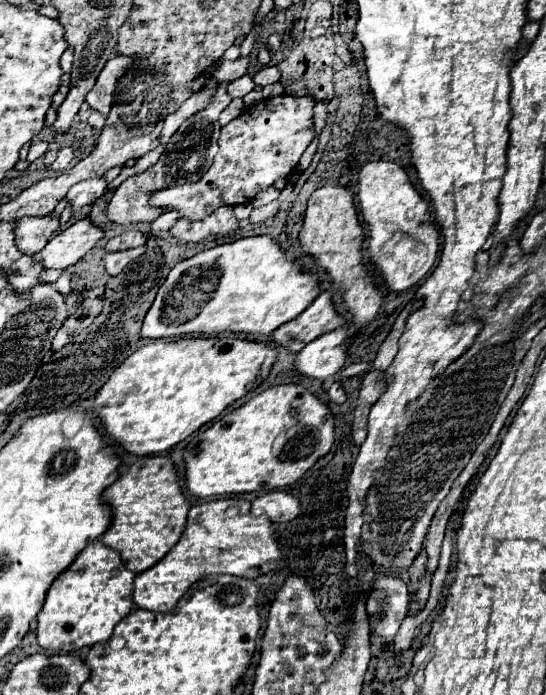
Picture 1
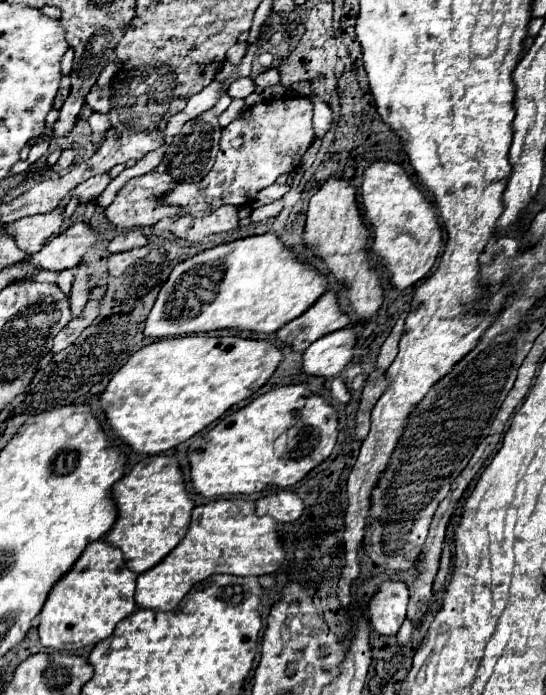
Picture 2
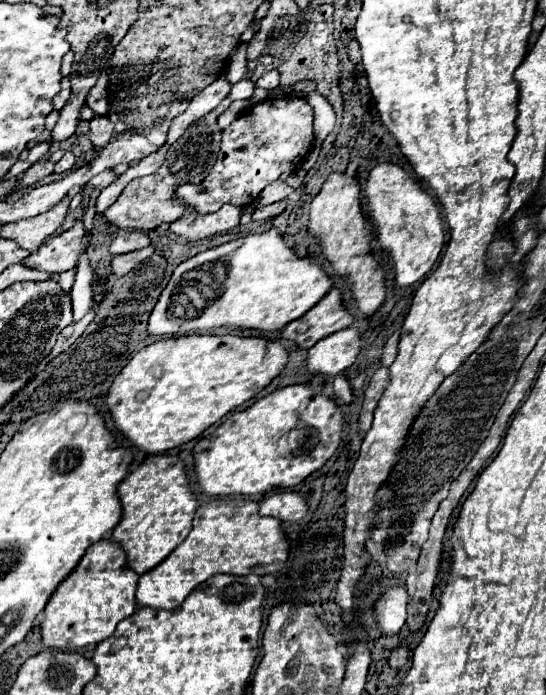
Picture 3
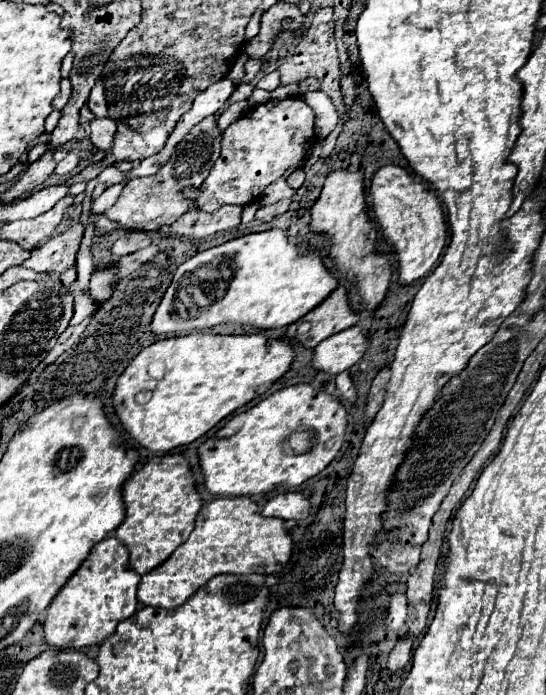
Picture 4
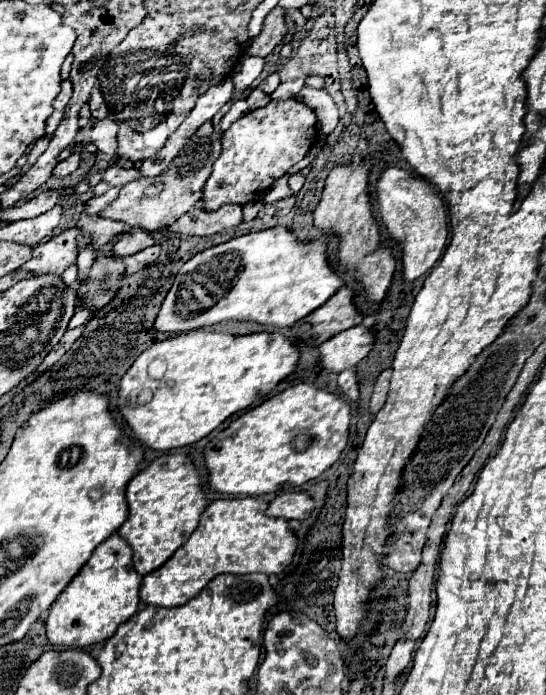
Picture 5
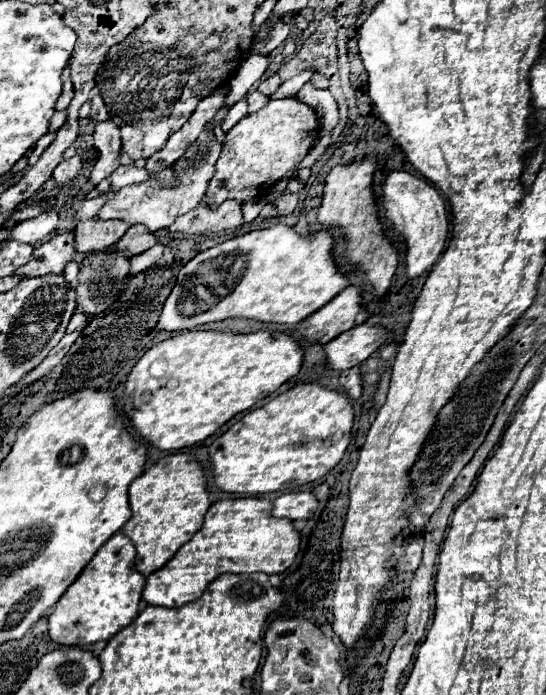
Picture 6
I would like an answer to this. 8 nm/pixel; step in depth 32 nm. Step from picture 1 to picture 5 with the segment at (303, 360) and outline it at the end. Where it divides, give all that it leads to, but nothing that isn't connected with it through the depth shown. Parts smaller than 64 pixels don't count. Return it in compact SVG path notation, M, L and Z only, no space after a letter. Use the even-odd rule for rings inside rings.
M352 326L318 346L318 366L328 372L342 372L356 366L372 348L374 334L364 326Z

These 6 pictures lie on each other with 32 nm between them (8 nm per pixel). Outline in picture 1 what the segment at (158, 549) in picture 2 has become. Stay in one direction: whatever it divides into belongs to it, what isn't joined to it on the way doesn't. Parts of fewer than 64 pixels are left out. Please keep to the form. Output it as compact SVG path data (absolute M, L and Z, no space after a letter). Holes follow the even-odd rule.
M144 456L136 460L126 474L118 476L118 480L104 490L102 502L112 510L112 524L100 540L116 550L124 566L136 574L162 560L178 542L190 508L180 490L174 464L166 456Z

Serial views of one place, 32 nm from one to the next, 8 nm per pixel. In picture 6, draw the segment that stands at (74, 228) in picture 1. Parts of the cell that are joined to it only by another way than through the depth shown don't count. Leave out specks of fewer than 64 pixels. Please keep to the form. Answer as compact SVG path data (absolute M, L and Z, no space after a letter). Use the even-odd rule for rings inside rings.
M74 230L54 236L52 240L34 248L32 260L18 268L16 274L22 276L46 276L46 274L62 274L66 264L76 258L74 246Z

